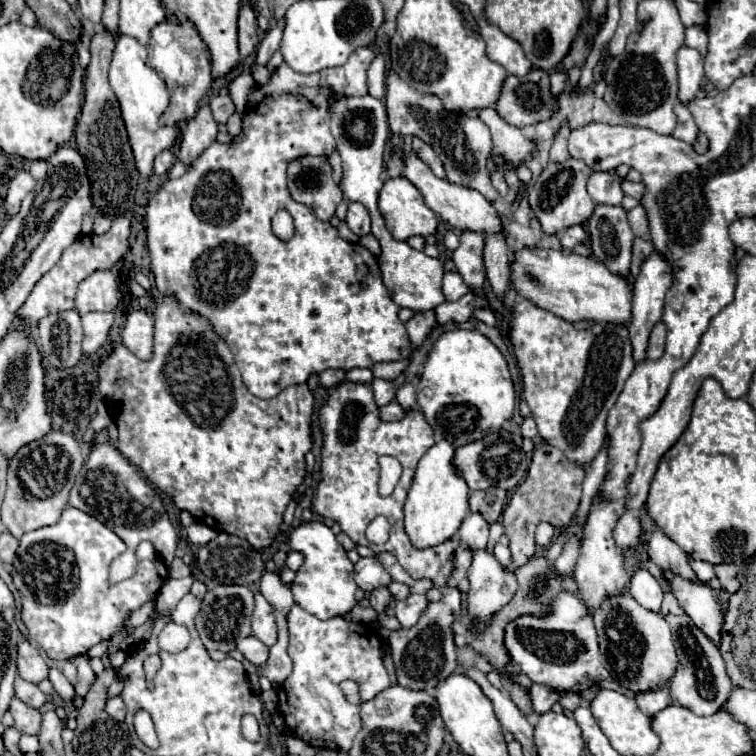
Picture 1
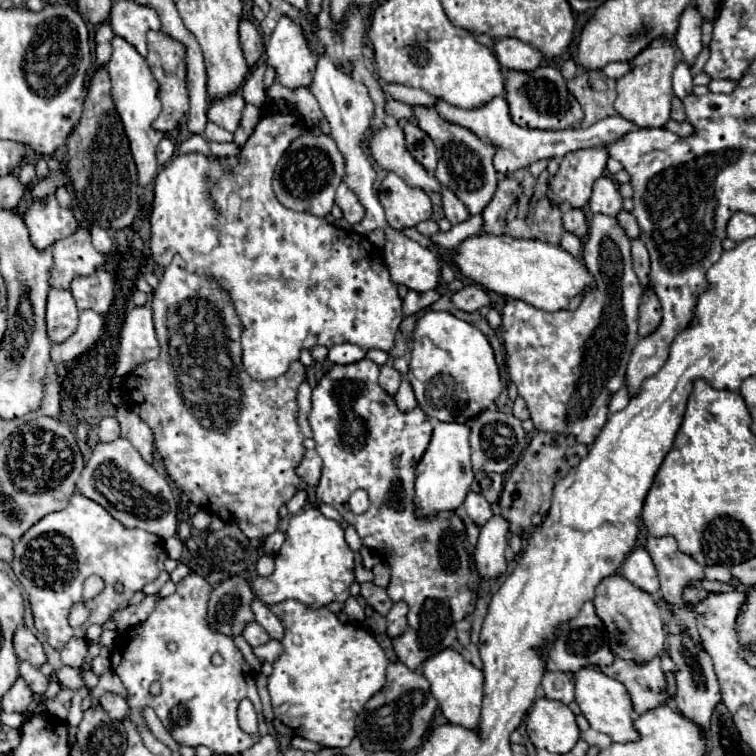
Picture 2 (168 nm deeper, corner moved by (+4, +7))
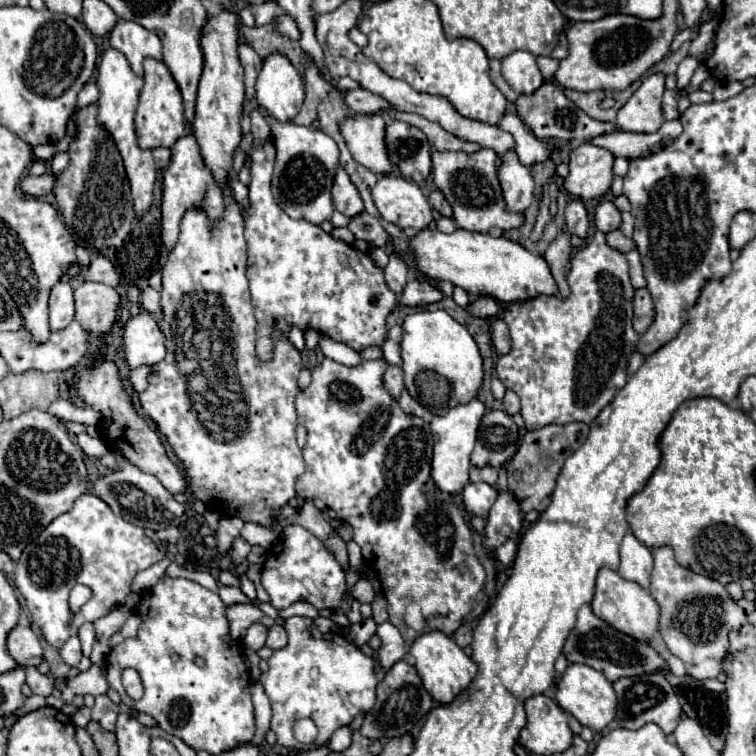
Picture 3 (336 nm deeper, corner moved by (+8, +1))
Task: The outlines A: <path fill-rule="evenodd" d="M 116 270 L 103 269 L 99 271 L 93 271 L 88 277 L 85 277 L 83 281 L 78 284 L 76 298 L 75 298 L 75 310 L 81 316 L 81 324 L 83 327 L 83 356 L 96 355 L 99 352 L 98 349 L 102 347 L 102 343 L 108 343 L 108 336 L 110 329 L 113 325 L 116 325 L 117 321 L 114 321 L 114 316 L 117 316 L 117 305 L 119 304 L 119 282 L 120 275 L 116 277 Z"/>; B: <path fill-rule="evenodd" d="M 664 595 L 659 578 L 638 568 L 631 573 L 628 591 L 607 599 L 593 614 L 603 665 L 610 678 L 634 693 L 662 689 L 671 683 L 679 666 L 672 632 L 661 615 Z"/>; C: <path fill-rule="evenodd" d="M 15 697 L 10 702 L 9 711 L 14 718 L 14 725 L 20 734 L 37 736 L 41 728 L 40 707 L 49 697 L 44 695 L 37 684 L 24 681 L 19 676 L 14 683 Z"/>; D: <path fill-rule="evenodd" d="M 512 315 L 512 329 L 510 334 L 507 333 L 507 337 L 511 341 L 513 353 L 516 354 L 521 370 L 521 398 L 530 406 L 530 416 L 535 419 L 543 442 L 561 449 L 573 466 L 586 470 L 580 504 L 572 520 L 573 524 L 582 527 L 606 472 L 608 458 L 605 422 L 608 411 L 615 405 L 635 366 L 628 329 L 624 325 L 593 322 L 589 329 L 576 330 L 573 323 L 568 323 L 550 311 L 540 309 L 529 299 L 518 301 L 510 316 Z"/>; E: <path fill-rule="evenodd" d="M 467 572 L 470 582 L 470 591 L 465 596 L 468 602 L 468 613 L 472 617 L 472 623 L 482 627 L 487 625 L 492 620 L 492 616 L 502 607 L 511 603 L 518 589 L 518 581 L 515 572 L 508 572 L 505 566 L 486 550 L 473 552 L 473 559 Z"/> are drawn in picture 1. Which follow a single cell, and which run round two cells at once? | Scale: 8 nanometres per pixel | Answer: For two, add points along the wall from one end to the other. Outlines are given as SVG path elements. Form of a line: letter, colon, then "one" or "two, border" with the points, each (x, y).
A: two, border (115, 311), (113, 309), (91, 311), (80, 315)
B: two, border (628, 591), (642, 606), (660, 614)
C: two, border (15, 696), (25, 704), (38, 710)
D: two, border (604, 443), (590, 467), (586, 470)
E: one

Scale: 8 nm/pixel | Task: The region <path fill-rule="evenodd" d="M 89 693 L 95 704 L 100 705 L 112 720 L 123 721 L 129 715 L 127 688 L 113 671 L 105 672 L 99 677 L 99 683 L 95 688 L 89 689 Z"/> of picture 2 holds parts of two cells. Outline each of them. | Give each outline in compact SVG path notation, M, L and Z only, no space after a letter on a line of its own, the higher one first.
M113 671L105 672L102 677L99 677L97 686L89 689L91 698L93 698L94 701L99 699L100 695L104 694L104 692L113 692L114 694L123 696L125 699L129 696L127 688L123 686L120 677L114 674Z
M104 692L95 704L100 705L112 720L123 721L129 715L127 699L113 692Z

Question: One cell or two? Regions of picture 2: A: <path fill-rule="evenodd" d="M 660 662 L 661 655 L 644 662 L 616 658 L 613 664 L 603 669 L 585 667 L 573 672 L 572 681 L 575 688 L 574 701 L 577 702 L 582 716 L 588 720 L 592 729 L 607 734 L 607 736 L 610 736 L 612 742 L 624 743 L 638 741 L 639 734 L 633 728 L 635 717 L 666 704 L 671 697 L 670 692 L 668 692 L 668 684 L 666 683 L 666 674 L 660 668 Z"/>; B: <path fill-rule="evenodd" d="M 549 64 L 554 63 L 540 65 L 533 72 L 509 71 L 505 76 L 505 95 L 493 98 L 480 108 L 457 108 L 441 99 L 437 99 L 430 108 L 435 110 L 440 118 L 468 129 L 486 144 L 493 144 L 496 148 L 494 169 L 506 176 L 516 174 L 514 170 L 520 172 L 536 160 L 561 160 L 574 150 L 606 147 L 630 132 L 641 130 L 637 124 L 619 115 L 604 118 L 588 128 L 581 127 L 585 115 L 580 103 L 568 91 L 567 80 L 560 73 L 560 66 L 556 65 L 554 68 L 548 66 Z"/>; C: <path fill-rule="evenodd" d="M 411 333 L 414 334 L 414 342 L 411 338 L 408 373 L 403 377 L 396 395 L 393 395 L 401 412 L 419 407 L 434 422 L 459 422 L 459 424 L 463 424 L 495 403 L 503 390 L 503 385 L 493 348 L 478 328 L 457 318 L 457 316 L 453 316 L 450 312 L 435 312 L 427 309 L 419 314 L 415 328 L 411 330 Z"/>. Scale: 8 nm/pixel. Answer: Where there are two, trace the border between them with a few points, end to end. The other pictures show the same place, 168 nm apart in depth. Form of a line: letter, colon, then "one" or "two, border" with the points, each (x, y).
A: two, border (603, 668), (606, 674), (617, 679), (624, 686), (631, 700), (633, 712), (636, 715)
B: two, border (504, 96), (509, 108), (509, 116), (522, 127), (556, 130), (579, 126)
C: two, border (406, 376), (413, 391), (418, 406)

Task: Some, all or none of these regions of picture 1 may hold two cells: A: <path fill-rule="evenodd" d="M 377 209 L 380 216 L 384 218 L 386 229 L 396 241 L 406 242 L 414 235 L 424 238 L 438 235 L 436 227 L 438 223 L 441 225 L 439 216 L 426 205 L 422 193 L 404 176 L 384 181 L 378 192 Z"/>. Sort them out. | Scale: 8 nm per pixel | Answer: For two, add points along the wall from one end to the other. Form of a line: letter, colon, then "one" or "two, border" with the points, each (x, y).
A: one

